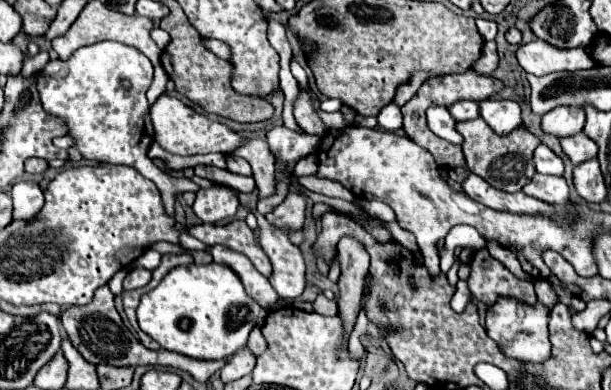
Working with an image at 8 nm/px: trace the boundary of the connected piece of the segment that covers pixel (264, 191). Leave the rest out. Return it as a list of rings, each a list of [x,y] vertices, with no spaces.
[[[251,139],[243,145],[243,149],[235,151],[239,157],[247,159],[253,167],[253,177],[259,187],[259,197],[267,197],[275,191],[275,159],[267,141]]]

